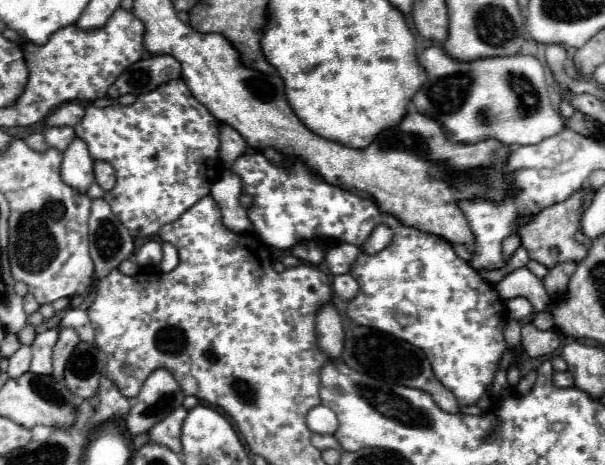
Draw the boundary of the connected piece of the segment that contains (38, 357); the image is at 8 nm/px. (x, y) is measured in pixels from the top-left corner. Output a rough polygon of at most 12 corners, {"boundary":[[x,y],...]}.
{"boundary":[[57,329],[39,333],[31,345],[31,373],[53,375],[51,351]]}

